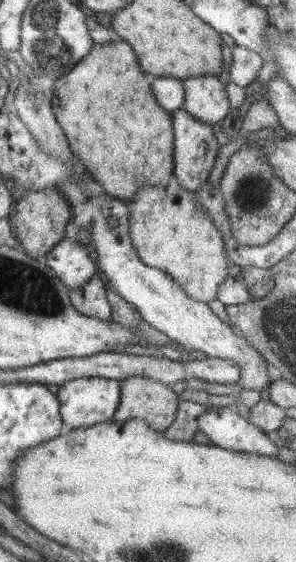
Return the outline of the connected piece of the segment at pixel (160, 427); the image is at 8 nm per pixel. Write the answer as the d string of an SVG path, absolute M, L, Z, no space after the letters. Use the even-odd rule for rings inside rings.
M135 375L118 381L118 386L120 399L112 422L141 418L157 432L164 431L173 422L180 399L169 390L169 385Z

